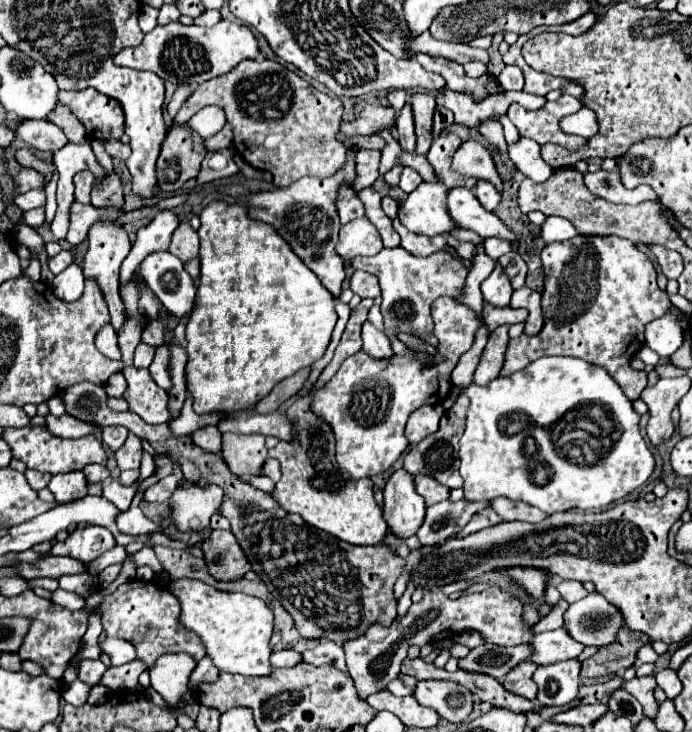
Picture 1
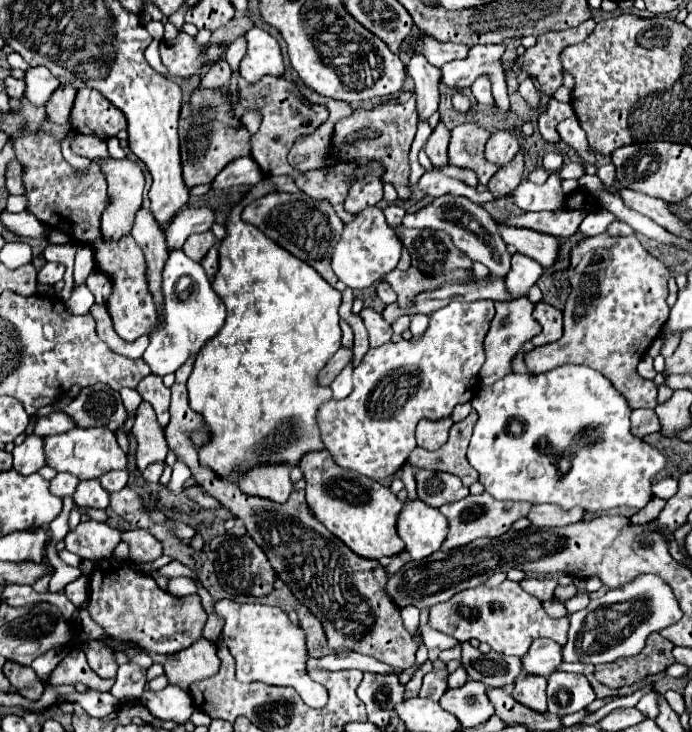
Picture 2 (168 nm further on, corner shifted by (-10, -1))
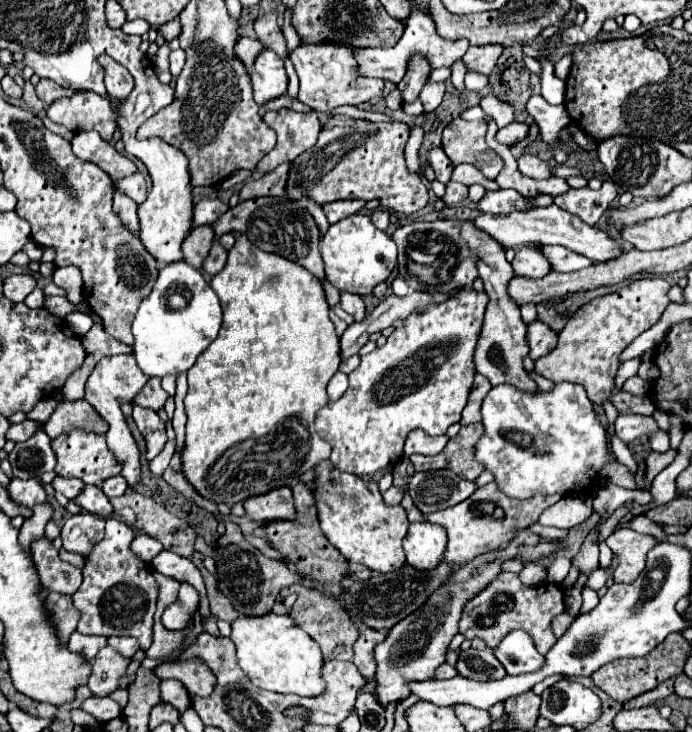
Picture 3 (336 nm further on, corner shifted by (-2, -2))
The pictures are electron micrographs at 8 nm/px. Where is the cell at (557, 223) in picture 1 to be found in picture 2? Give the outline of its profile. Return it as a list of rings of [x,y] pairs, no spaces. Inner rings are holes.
[[[600,210],[600,212],[594,212],[594,214],[588,214],[584,220],[582,220],[582,226],[578,228],[578,232],[586,238],[590,236],[598,236],[602,232],[606,232],[606,226],[610,222],[614,222],[616,216],[610,214],[608,210]]]

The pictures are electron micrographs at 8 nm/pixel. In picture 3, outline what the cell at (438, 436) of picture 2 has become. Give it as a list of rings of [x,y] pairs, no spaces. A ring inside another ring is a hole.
[[[416,429],[408,435],[406,439],[406,445],[404,445],[404,455],[410,457],[414,453],[420,453],[420,455],[436,455],[440,453],[448,443],[448,437],[446,435],[440,435],[440,437],[430,437],[426,435],[424,431]]]

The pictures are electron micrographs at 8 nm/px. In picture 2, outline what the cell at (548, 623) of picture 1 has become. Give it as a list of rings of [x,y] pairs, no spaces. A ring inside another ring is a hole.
[[[578,592],[576,596],[572,596],[570,600],[566,600],[566,610],[568,610],[568,614],[572,614],[572,612],[578,612],[580,608],[584,608],[586,604],[588,604],[590,600],[588,600],[588,594],[586,592]]]

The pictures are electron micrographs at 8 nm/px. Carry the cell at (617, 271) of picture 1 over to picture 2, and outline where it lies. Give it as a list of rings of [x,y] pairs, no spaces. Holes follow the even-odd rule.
[[[592,236],[582,242],[578,242],[570,250],[570,294],[564,306],[564,334],[558,342],[552,342],[550,346],[538,346],[532,352],[524,354],[526,368],[536,372],[546,372],[562,364],[586,364],[598,372],[602,372],[606,378],[612,380],[616,390],[620,390],[630,408],[656,408],[656,384],[652,380],[646,380],[638,374],[636,366],[642,360],[642,356],[648,352],[650,344],[660,336],[662,326],[668,320],[668,278],[670,270],[662,264],[660,258],[652,256],[644,250],[644,246],[638,242],[636,236],[624,238],[624,236]]]

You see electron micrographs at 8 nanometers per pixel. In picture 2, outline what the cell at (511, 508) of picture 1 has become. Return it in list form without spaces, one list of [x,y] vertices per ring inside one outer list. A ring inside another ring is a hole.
[[[536,504],[530,508],[530,514],[526,518],[538,528],[542,528],[542,526],[566,526],[566,524],[574,524],[574,522],[582,520],[584,510],[574,508],[574,510],[564,512],[554,504]]]

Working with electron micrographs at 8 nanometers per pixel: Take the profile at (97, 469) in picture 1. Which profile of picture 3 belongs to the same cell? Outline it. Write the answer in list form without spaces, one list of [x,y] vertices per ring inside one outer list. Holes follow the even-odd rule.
[[[116,475],[116,477],[106,479],[102,483],[102,491],[104,491],[106,497],[120,497],[120,495],[124,495],[126,489],[128,489],[128,483],[126,483],[126,479],[122,475]]]

